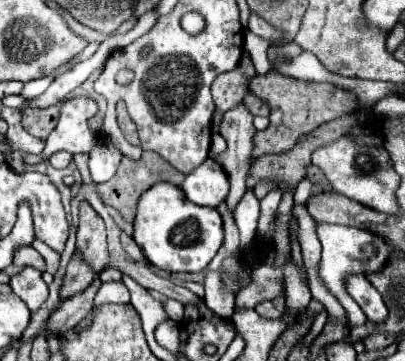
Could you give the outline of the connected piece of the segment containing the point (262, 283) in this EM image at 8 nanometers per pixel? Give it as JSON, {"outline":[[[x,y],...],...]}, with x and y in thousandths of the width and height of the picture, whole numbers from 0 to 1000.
{"outline":[[[716,695],[706,701],[681,701],[681,734],[657,734],[647,729],[637,745],[627,745],[622,756],[622,789],[612,789],[607,801],[588,806],[583,823],[583,850],[612,850],[627,856],[632,839],[652,834],[652,828],[672,828],[681,823],[696,801],[701,801],[701,767],[696,767],[696,723],[716,712]]]}

